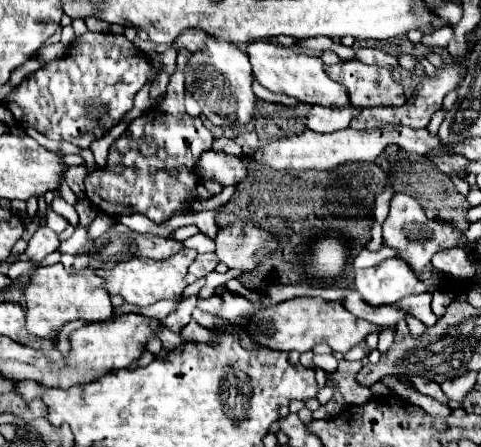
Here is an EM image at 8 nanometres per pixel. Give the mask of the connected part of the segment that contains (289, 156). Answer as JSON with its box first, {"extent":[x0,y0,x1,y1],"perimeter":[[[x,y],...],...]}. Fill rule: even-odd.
{"extent":[255,125,445,169],"perimeter":[[[383,125],[383,127],[373,127],[367,131],[345,129],[345,131],[331,133],[331,135],[319,135],[319,133],[315,133],[315,131],[311,133],[307,129],[297,135],[293,135],[293,133],[283,135],[279,141],[281,143],[271,141],[263,149],[263,153],[255,155],[255,161],[259,161],[259,163],[263,161],[265,165],[269,165],[273,169],[333,169],[345,161],[375,161],[389,143],[395,143],[401,149],[405,149],[409,153],[417,153],[417,155],[427,155],[433,149],[445,147],[441,143],[439,135],[433,135],[427,129],[411,129],[411,127],[399,127],[399,125]]]}

